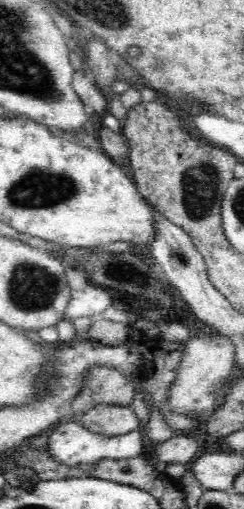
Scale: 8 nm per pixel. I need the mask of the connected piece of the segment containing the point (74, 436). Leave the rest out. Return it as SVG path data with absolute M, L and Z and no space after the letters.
M78 419L63 420L57 423L55 427L49 430L47 450L55 462L67 466L67 468L77 468L78 466L95 466L102 460L127 460L139 457L143 453L144 432L140 429L134 429L127 433L108 436L91 432L87 426L83 426Z

